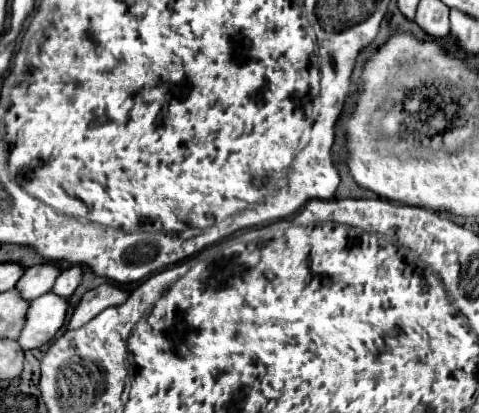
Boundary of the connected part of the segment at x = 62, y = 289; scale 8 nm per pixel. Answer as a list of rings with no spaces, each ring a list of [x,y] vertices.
[[[69,267],[69,269],[65,269],[59,277],[57,277],[57,281],[55,281],[55,285],[51,287],[51,293],[55,293],[55,295],[59,295],[59,297],[69,297],[69,295],[73,295],[73,291],[77,289],[77,285],[81,283],[81,267]]]

